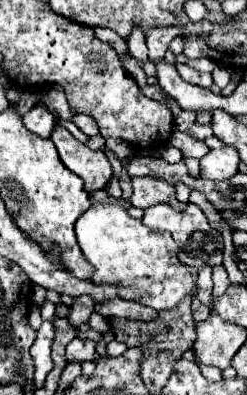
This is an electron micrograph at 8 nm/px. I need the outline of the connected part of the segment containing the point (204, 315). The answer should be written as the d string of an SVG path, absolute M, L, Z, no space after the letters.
M197 299L192 301L191 308L193 311L193 318L196 322L207 319L212 312L211 307L203 306L203 304L201 304Z

